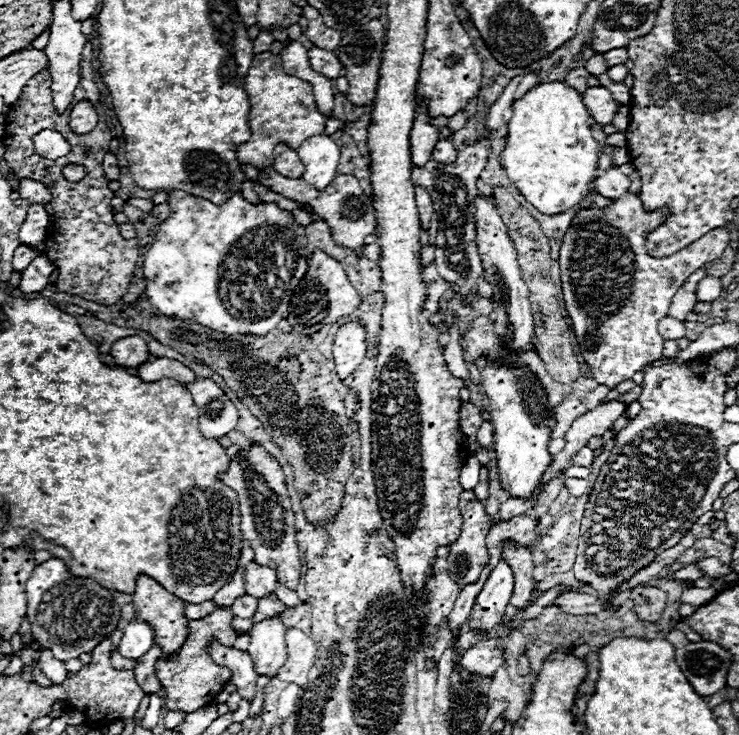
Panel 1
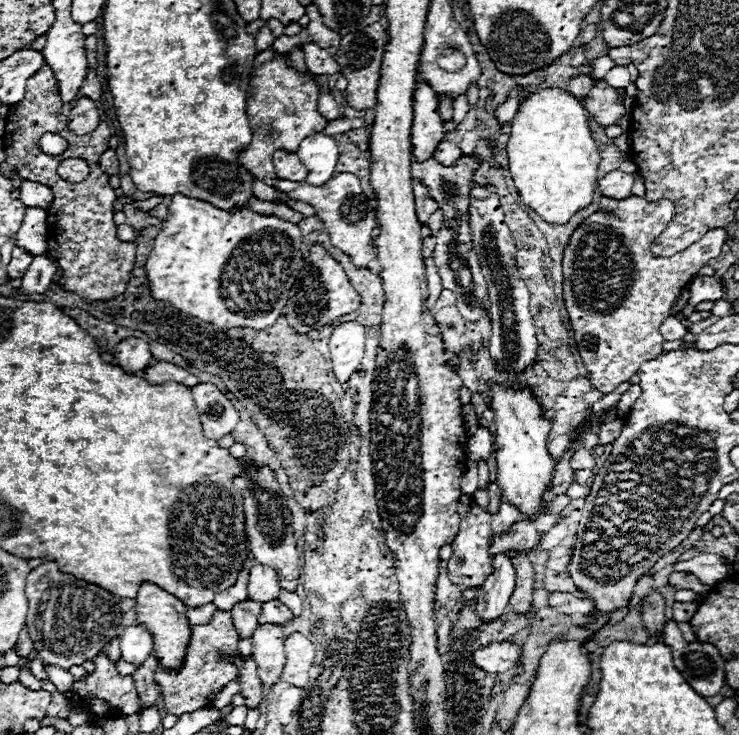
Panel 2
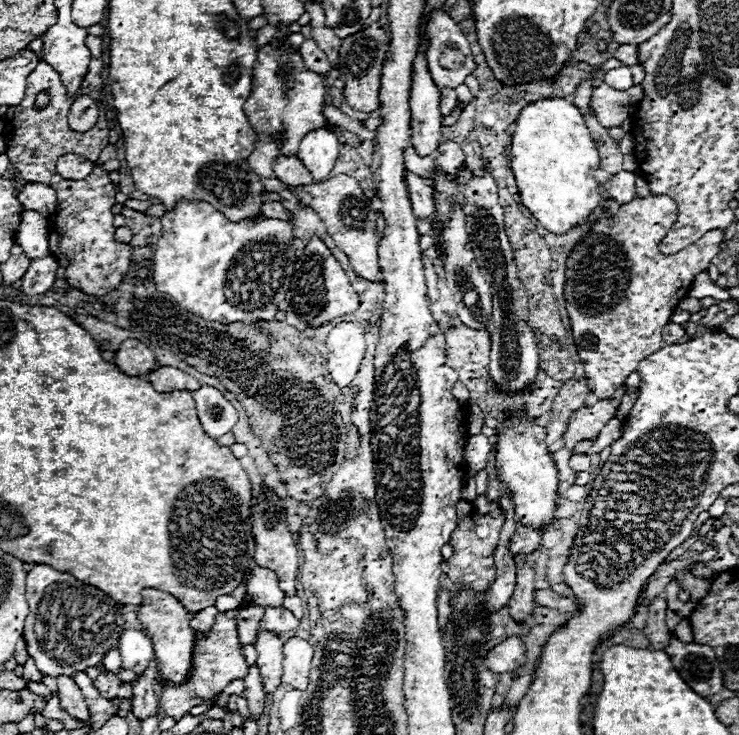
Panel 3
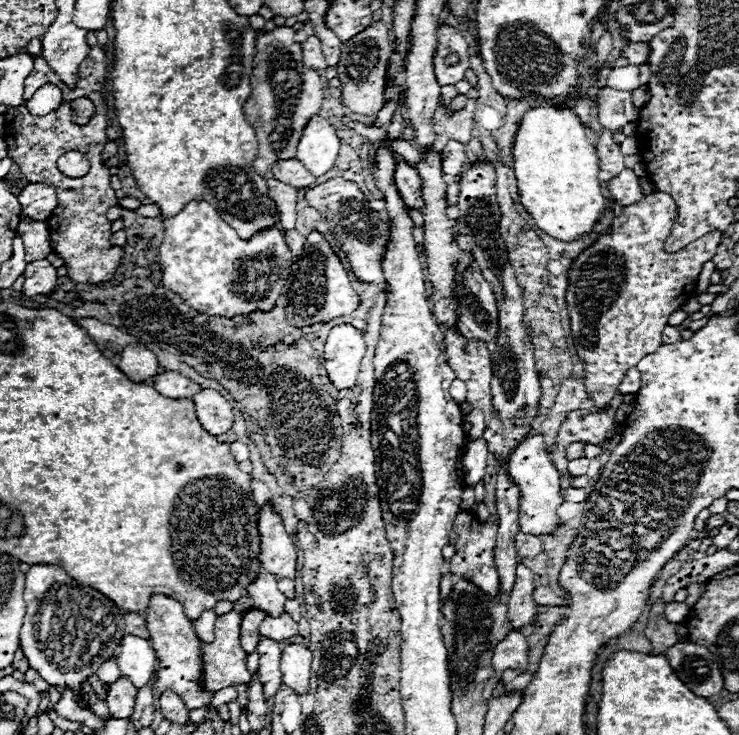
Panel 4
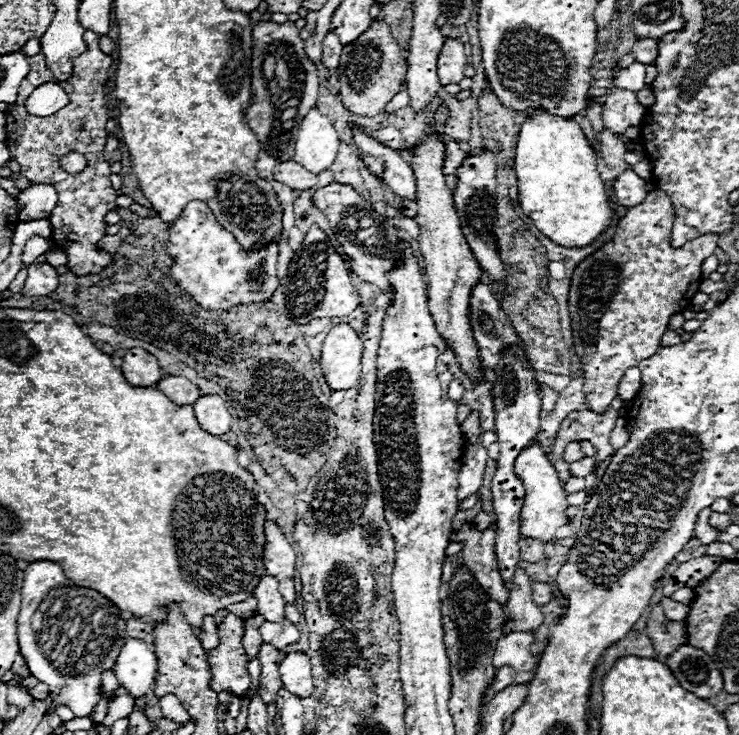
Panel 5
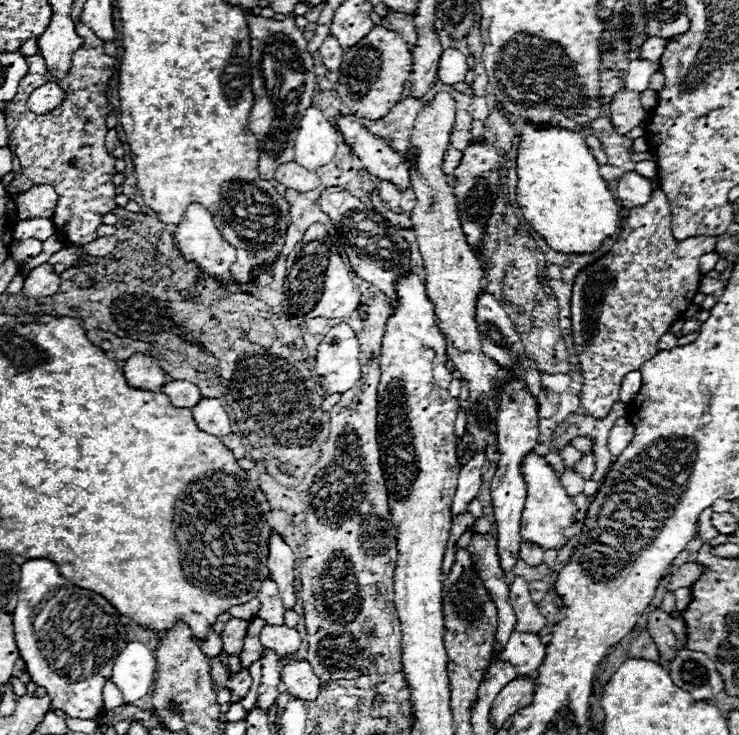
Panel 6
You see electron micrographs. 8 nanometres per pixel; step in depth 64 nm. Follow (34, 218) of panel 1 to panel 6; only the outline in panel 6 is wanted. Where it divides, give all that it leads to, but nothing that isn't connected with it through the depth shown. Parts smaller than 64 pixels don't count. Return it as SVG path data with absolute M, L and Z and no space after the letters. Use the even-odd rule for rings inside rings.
M30 238L30 240L26 240L26 242L20 242L20 244L16 244L16 246L12 246L12 250L10 250L10 254L12 254L12 258L16 260L16 264L28 264L32 258L36 258L38 254L42 252L42 242L40 240L36 240L36 238Z

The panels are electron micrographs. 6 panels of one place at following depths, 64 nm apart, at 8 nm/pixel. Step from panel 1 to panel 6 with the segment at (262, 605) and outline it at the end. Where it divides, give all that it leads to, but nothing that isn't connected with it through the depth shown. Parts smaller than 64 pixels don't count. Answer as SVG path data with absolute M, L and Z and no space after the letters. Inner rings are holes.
M266 624L260 632L260 640L266 648L272 648L280 658L294 654L300 646L298 632L294 628L288 628L286 624L282 624L282 626Z

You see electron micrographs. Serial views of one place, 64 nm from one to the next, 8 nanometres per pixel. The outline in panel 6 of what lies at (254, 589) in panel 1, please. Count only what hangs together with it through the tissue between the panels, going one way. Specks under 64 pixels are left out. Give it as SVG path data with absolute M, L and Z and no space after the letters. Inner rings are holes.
M266 578L258 590L258 600L260 600L260 610L258 618L266 620L266 624L284 624L284 604L278 594L278 584L272 578Z

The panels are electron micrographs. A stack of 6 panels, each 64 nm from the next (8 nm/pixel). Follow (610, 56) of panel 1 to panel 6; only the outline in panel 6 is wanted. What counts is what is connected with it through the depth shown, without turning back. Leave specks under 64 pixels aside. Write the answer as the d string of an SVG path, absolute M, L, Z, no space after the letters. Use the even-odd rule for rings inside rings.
M648 38L642 46L640 46L640 60L650 60L650 62L658 62L662 52L666 48L666 40L664 38Z

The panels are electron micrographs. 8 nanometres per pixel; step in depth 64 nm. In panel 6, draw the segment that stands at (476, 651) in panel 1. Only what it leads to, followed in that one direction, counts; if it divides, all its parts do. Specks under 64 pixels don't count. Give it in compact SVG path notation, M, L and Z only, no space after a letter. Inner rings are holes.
M512 632L506 646L500 652L500 660L510 662L516 672L528 674L536 670L546 656L546 646L540 642L536 634L528 632Z

